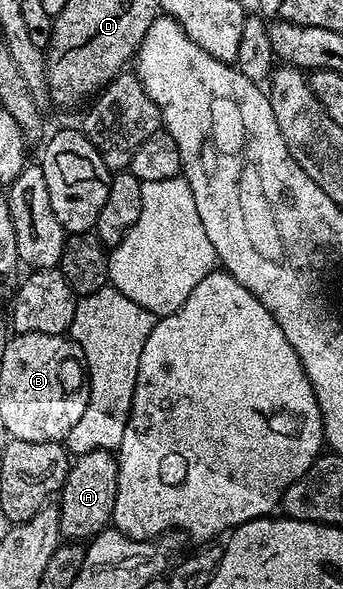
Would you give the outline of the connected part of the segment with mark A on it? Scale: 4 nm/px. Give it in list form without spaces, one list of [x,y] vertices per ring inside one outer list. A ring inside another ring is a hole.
[[[92,450],[71,463],[56,500],[58,530],[67,541],[86,542],[107,531],[114,518],[118,479],[118,457],[113,451]]]

